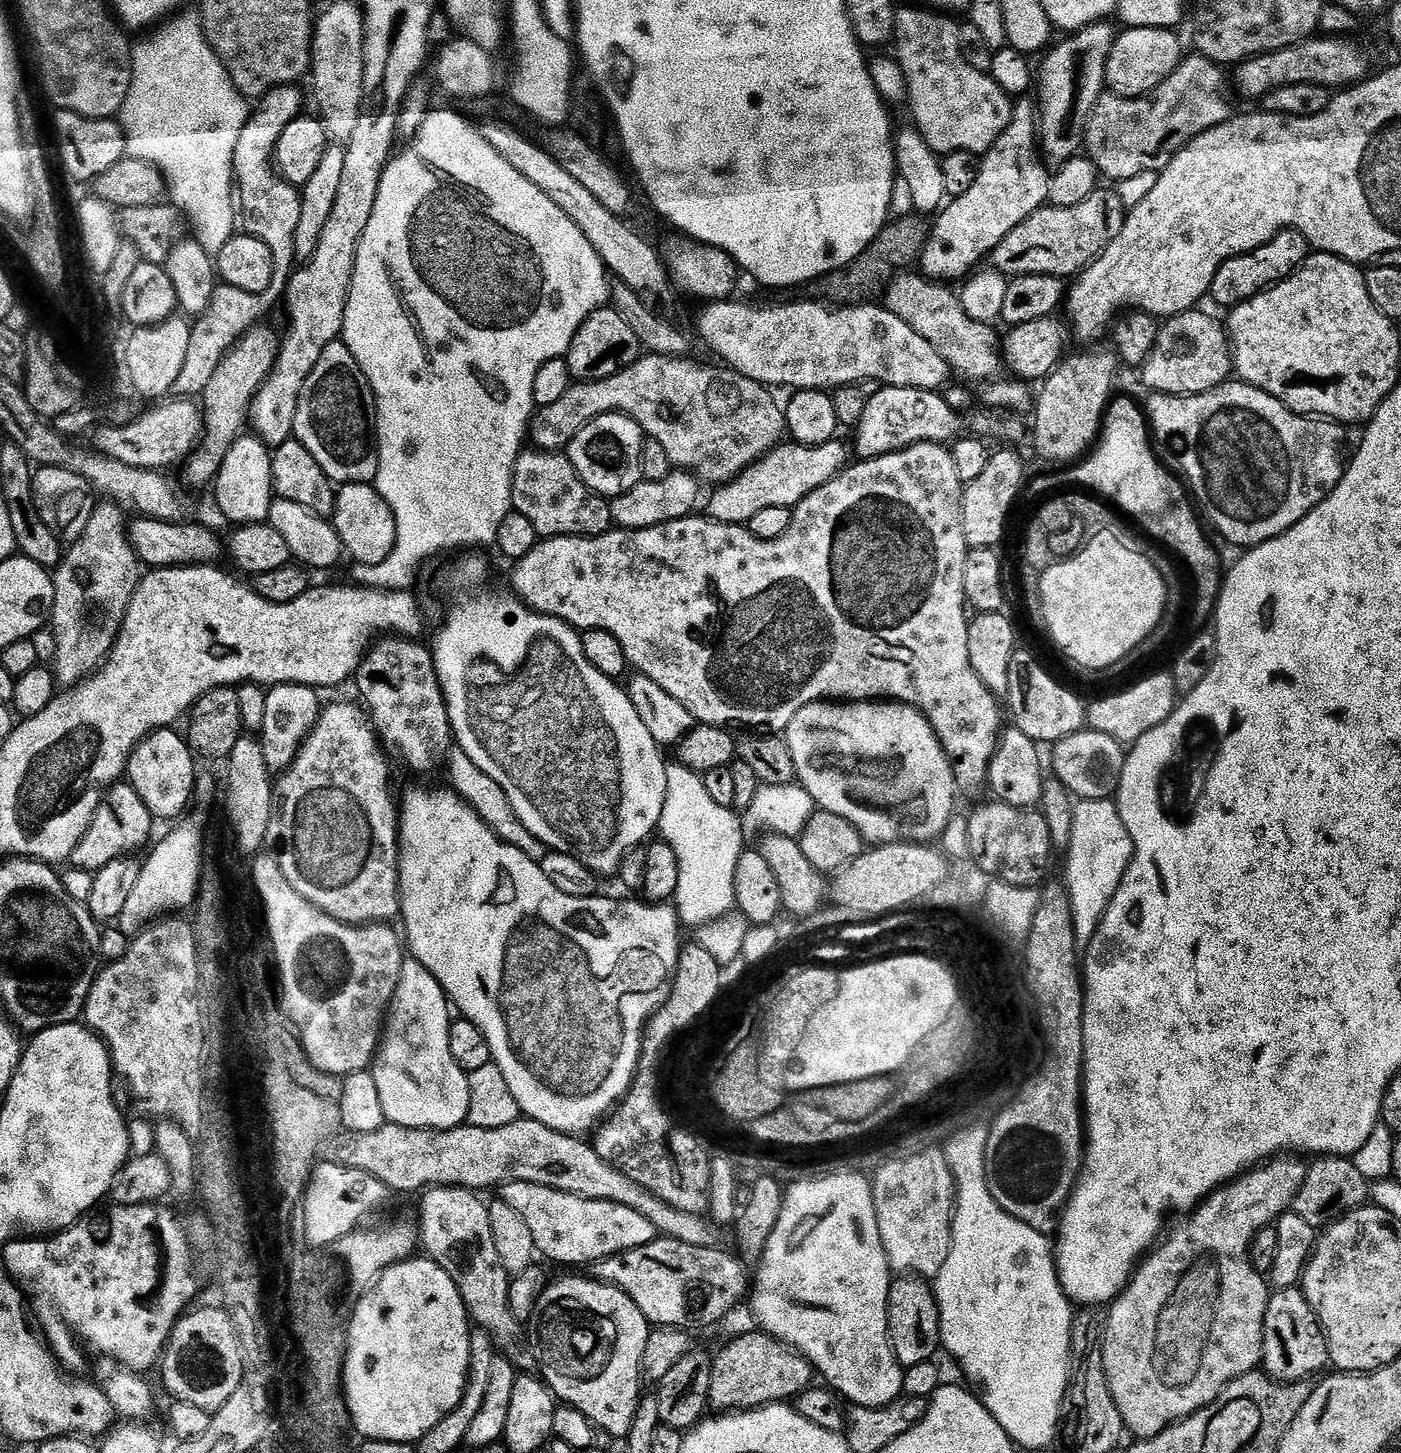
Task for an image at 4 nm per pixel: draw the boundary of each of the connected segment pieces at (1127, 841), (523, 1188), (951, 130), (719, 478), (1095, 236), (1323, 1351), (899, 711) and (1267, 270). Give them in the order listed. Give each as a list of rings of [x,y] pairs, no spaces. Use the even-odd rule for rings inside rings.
[[[1083,800],[1073,807],[1074,822],[1064,882],[1071,897],[1074,931],[1077,941],[1091,943],[1105,910],[1120,888],[1133,854],[1133,840],[1121,820],[1115,801]]]
[[[509,1184],[512,1185],[502,1193],[502,1199],[529,1224],[539,1251],[556,1260],[565,1260],[568,1264],[584,1264],[587,1260],[599,1262],[657,1239],[658,1233],[651,1219],[644,1217],[638,1209],[617,1201],[596,1200],[560,1188],[548,1188],[544,1184]]]
[[[901,7],[896,14],[894,33],[894,45],[900,55],[898,63],[906,81],[906,94],[910,100],[912,98],[912,112],[916,115],[915,127],[937,154],[958,151],[983,154],[995,145],[1012,120],[1013,101],[987,71],[976,69],[963,56],[959,31],[955,27],[951,28],[953,17],[925,8]]]
[[[651,354],[641,355],[638,362],[634,362],[630,367],[624,368],[618,374],[614,374],[610,378],[602,378],[601,380],[590,380],[587,382],[573,383],[571,388],[566,390],[566,394],[562,394],[562,398],[558,398],[558,402],[554,402],[550,406],[540,408],[535,413],[534,419],[530,424],[530,436],[536,439],[535,444],[542,450],[564,450],[571,444],[572,439],[575,438],[582,428],[585,428],[594,418],[598,418],[602,414],[607,412],[625,412],[627,416],[630,416],[640,423],[641,428],[644,429],[645,435],[652,439],[657,440],[660,443],[660,448],[673,460],[675,467],[680,470],[691,470],[705,485],[712,484],[711,486],[719,486],[721,484],[728,483],[729,480],[733,480],[735,476],[746,471],[749,466],[755,462],[755,460],[761,460],[763,456],[772,451],[777,444],[781,443],[786,436],[786,416],[780,408],[776,405],[776,400],[771,396],[769,389],[765,385],[756,383],[755,380],[746,378],[740,375],[738,372],[731,370],[724,370],[724,373],[720,373],[718,369],[711,368],[708,364],[695,364],[692,358],[677,358],[674,356],[653,356]]]
[[[1098,190],[1086,198],[1086,202],[1078,202],[1078,206],[1066,206],[1065,208],[1053,208],[1045,206],[1033,212],[1032,215],[1022,220],[1017,228],[1012,228],[1006,238],[997,248],[990,253],[991,267],[1004,273],[1008,278],[1026,275],[1048,275],[1057,278],[1072,278],[1084,271],[1097,256],[1103,253],[1107,246],[1124,225],[1126,207],[1120,201],[1116,192],[1104,192]]]
[[[1296,1286],[1273,1291],[1264,1319],[1263,1367],[1281,1381],[1295,1382],[1315,1377],[1315,1372],[1328,1363],[1328,1337],[1303,1291]]]
[[[817,702],[807,704],[802,710],[798,710],[798,714],[789,722],[786,729],[786,739],[788,749],[796,763],[796,780],[799,787],[808,791],[815,803],[825,813],[848,820],[860,832],[863,839],[873,845],[892,844],[900,841],[927,845],[929,842],[939,841],[957,811],[956,796],[958,797],[958,789],[952,773],[952,761],[944,753],[944,748],[936,736],[936,731],[933,730],[931,722],[924,717],[924,713],[919,708],[913,708],[911,704],[899,702]],[[887,823],[897,824],[897,833],[891,832]]]
[[[1285,229],[1260,249],[1226,261],[1215,275],[1210,293],[1211,299],[1214,298],[1220,306],[1233,308],[1256,295],[1272,281],[1279,282],[1287,279],[1304,263],[1309,254],[1310,245],[1305,236],[1296,229]]]

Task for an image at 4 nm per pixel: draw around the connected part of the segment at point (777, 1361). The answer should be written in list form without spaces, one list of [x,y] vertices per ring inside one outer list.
[[[763,1330],[755,1331],[730,1341],[717,1354],[716,1360],[714,1356],[711,1361],[712,1385],[708,1399],[713,1409],[732,1410],[737,1406],[786,1402],[792,1398],[790,1396],[799,1397],[813,1387],[814,1367],[804,1353]]]

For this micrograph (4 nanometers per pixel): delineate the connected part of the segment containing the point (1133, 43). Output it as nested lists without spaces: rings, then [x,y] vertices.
[[[1128,28],[1121,31],[1106,66],[1107,87],[1113,88],[1123,98],[1146,96],[1160,87],[1160,83],[1175,72],[1182,59],[1180,40],[1176,34],[1167,28]]]

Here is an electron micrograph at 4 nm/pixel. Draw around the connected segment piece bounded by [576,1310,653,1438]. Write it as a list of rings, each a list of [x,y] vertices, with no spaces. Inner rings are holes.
[[[633,1311],[633,1316],[629,1320],[620,1320],[616,1330],[616,1343],[612,1346],[612,1354],[608,1358],[608,1363],[604,1365],[594,1376],[585,1379],[576,1388],[576,1396],[580,1399],[579,1407],[586,1413],[587,1419],[592,1420],[604,1432],[609,1432],[612,1436],[627,1437],[632,1431],[632,1423],[636,1417],[636,1412],[640,1409],[642,1391],[640,1387],[644,1384],[644,1355],[648,1352],[648,1339],[651,1338],[653,1329],[650,1321],[643,1312]]]

